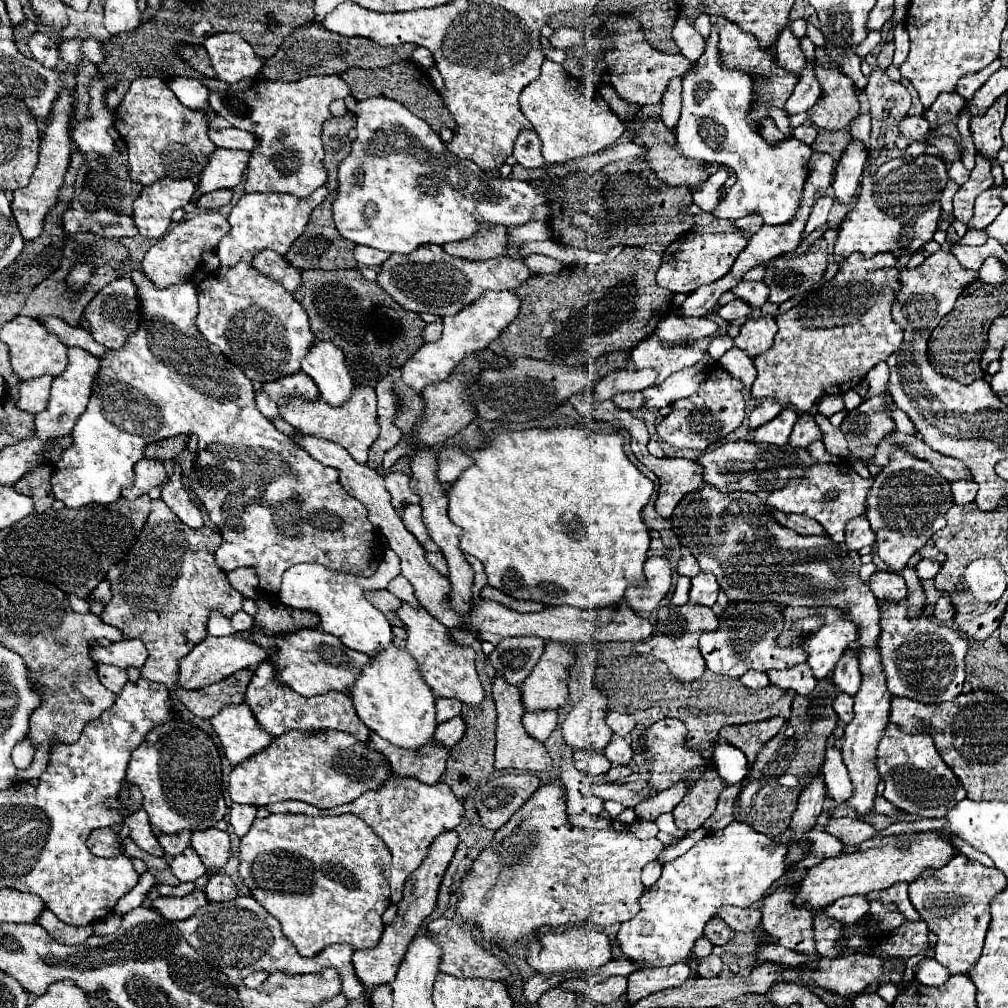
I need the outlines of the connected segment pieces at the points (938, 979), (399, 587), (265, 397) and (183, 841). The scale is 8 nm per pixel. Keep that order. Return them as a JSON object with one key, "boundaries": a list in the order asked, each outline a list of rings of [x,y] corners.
{"boundaries":[[[[925,958],[919,963],[915,979],[922,984],[932,987],[943,985],[950,977],[949,970],[939,964],[935,958]]],[[[404,575],[394,577],[394,579],[388,583],[386,589],[388,589],[392,595],[396,595],[400,601],[404,601],[404,603],[412,603],[412,607],[422,607],[422,605],[416,601],[414,591],[412,591],[412,587],[408,585],[408,581],[404,579]]],[[[256,385],[256,395],[254,395],[254,399],[256,399],[256,403],[258,403],[258,409],[270,419],[270,417],[276,417],[278,415],[278,407],[276,407],[276,403],[270,399],[270,395],[266,393],[266,391],[262,391],[264,387],[262,385]]],[[[180,831],[176,835],[164,835],[164,833],[160,833],[158,841],[164,847],[166,855],[174,857],[174,855],[180,855],[190,845],[190,831]]]]}

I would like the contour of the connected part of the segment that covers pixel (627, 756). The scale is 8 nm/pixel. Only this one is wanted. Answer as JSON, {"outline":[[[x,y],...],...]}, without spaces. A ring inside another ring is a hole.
{"outline":[[[614,735],[608,743],[608,747],[604,747],[604,755],[612,761],[612,765],[628,765],[632,761],[632,747],[630,741],[626,737]]]}

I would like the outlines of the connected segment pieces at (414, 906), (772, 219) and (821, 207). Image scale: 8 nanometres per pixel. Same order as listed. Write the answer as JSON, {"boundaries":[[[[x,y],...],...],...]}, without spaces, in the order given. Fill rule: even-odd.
{"boundaries":[[[[446,831],[442,835],[438,835],[434,839],[434,843],[430,845],[430,853],[428,857],[422,861],[422,865],[406,879],[404,883],[404,897],[398,903],[398,913],[394,917],[392,923],[384,925],[384,933],[382,939],[376,947],[372,949],[360,949],[354,953],[354,969],[356,975],[360,977],[360,981],[366,987],[374,987],[374,985],[382,985],[382,983],[392,983],[392,979],[396,977],[396,971],[402,963],[402,957],[410,945],[410,941],[414,939],[414,935],[420,931],[420,925],[424,921],[424,917],[428,917],[434,907],[436,907],[436,897],[438,897],[438,887],[442,883],[444,871],[456,851],[458,845],[458,833],[456,831]]],[[[716,19],[706,39],[706,51],[696,61],[694,69],[684,75],[682,83],[682,115],[674,131],[678,151],[690,159],[714,157],[720,165],[732,165],[738,179],[734,187],[722,193],[712,215],[718,219],[740,219],[758,213],[766,225],[788,223],[802,199],[802,185],[808,175],[812,149],[794,137],[770,147],[746,121],[752,97],[752,79],[740,71],[726,71],[720,65]]],[[[826,197],[826,201],[818,201],[818,203],[816,203],[816,207],[814,207],[814,211],[812,211],[810,219],[808,219],[806,235],[810,235],[816,227],[820,227],[820,225],[824,225],[824,223],[826,223],[830,207],[832,207],[832,199],[828,199],[828,197]]]]}

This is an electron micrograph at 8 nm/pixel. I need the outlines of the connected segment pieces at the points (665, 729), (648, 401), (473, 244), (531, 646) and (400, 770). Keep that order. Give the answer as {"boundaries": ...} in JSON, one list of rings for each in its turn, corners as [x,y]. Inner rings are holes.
{"boundaries":[[[[662,719],[660,723],[654,723],[652,727],[648,727],[648,731],[644,733],[644,739],[646,739],[644,757],[646,757],[648,765],[652,767],[652,777],[648,781],[652,787],[668,789],[670,785],[678,783],[690,769],[702,769],[704,767],[702,755],[698,751],[686,747],[684,737],[686,737],[686,727],[678,719]]],[[[706,355],[700,363],[688,367],[688,369],[682,369],[678,373],[672,373],[664,383],[644,389],[642,391],[644,407],[646,409],[664,409],[664,407],[672,405],[674,401],[692,395],[700,387],[700,383],[704,383],[706,371],[712,363],[714,363],[714,359],[710,355]]],[[[488,227],[488,231],[476,231],[476,235],[464,241],[446,243],[442,249],[452,257],[484,261],[504,255],[506,243],[508,243],[508,233],[504,227]]],[[[534,635],[504,639],[490,655],[496,675],[504,677],[512,685],[522,685],[532,667],[542,657],[544,645],[544,639]]],[[[372,733],[370,739],[372,745],[388,757],[392,771],[398,777],[414,777],[426,785],[434,785],[444,773],[448,749],[442,745],[426,747],[420,751],[404,751],[402,747],[392,747],[392,743],[384,741],[376,733]]]]}

